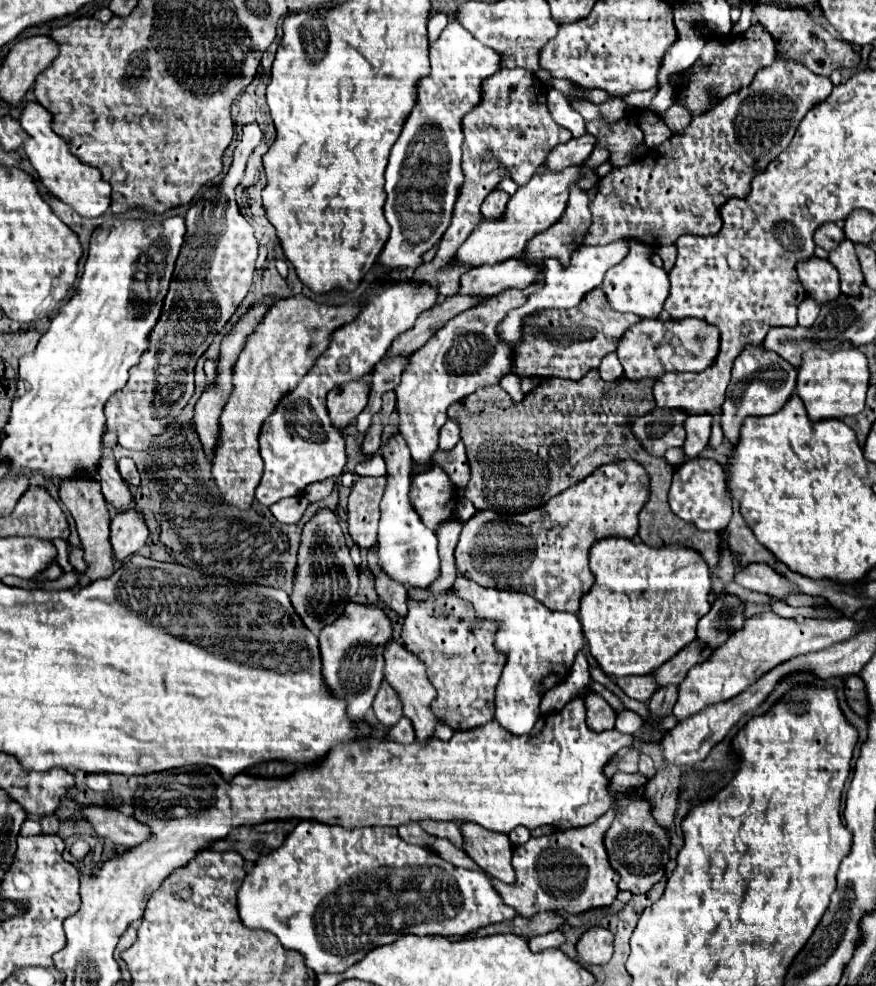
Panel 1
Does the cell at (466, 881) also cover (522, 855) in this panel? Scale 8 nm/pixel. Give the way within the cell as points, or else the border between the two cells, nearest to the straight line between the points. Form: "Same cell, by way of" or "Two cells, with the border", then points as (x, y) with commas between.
Two cells, with the border (489, 877), (489, 880), (492, 882), (492, 885), (496, 890), (498, 898)

